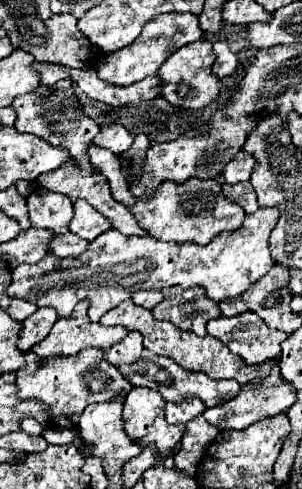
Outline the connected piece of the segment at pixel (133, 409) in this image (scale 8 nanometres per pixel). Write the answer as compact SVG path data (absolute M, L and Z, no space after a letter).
M133 388L127 398L125 398L125 406L123 406L123 426L125 426L125 434L131 440L137 440L141 446L157 446L157 454L165 460L175 456L177 452L177 444L181 442L183 434L185 434L185 424L167 424L165 422L165 400L161 394L149 390L149 388Z

